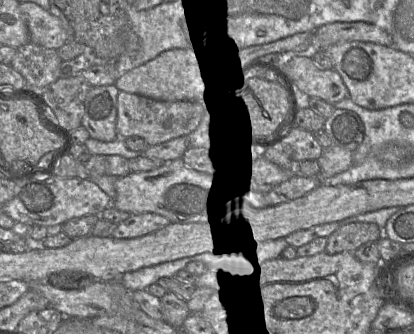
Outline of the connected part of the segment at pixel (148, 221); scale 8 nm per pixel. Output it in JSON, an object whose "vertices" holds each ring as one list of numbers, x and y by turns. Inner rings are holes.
{"vertices":[[155,213,131,214,117,224,112,236,118,239,137,238,155,232,170,223,170,220]]}

